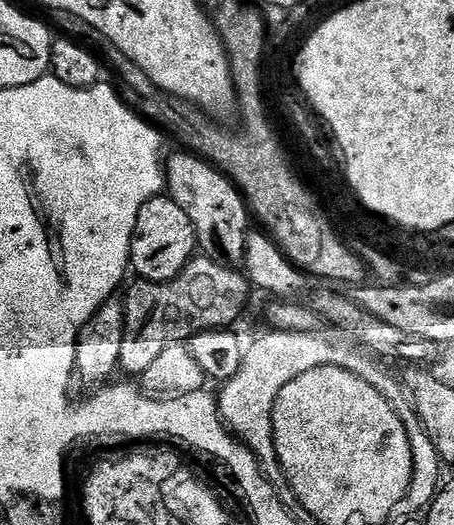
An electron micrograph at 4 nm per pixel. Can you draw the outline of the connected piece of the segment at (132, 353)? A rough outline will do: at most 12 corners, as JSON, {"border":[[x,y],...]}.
{"border":[[194,257],[123,295],[122,372],[172,343],[232,328],[249,303],[240,270]]}

